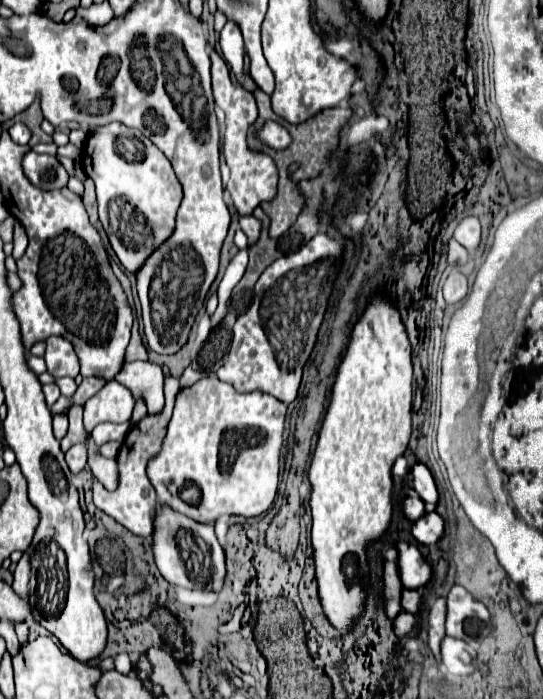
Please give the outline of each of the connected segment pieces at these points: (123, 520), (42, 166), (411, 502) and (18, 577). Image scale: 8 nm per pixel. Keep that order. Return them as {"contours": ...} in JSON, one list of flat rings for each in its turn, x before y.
{"contours":[[[164,374,164,408,162,412,158,412,156,416,146,414,138,424,134,424,130,428,130,432,124,438,122,450,118,450,116,462,118,462,118,486,116,490,106,490,96,478,92,482,92,494,94,494,94,504,98,510,106,512,108,516,112,516,118,524,122,524,124,528,128,528,132,534,136,536,150,536,152,534,152,518,156,514,156,492,146,476,146,464,152,456,158,454,160,446,162,446,162,438,166,434,166,426,168,420,172,416,172,408,174,408,174,396,180,390,178,378,174,378,172,374]],[[28,150,24,154,24,158,22,158,22,170,24,170,26,178,34,186,38,186,42,190,64,188,66,186,66,180,68,180,68,172,56,160,56,156,36,154,32,150]],[[408,496,404,502,402,502,402,510,404,510,404,516,408,520,418,520,426,510,424,510,424,502,418,498,418,496]],[[28,554,22,556,20,564,16,566,14,570,14,582,12,582,12,590,20,596,26,594,26,586,28,586,28,580,30,580,30,562,28,562]]]}

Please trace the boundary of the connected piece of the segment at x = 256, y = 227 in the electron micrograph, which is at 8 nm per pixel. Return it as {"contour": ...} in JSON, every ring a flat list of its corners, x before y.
{"contour":[[240,216,238,226,248,236,248,244,254,244,258,240,258,236,260,236,260,222,254,216]]}

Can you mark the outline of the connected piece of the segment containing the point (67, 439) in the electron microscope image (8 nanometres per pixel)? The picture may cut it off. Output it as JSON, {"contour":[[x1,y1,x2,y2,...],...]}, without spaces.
{"contour":[[70,410,70,426,68,426,68,432,66,436,60,440,62,444,62,452,66,452,72,444,78,444,78,442,86,442,90,434,84,430,82,426,82,410]]}

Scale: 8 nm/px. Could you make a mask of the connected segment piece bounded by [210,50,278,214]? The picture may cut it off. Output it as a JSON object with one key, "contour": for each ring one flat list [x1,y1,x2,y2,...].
{"contour":[[212,50,210,52,212,58,212,88,214,88,214,100,216,104,224,110,226,114,226,136,224,136,224,158,226,164,230,168,230,180,226,184,226,190,230,192,234,206,238,210,238,214,252,214,252,210,266,200,272,200,276,196,276,184,278,184,278,170,274,160,268,154,256,152,248,148,246,142,246,134,248,128,256,122,258,118,258,110,256,110,256,102,254,96,250,92,246,92,242,86,238,86,232,78,230,78,230,70,226,66,226,62,222,60,222,56]]}

